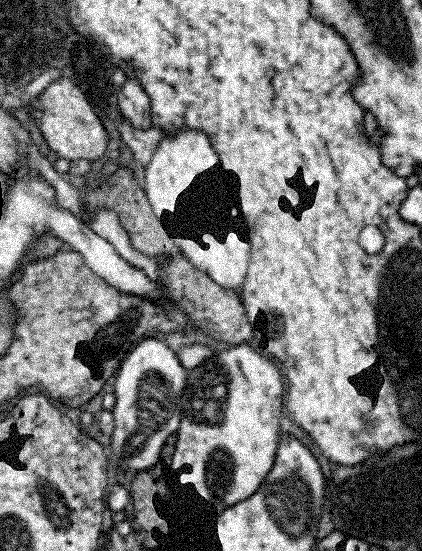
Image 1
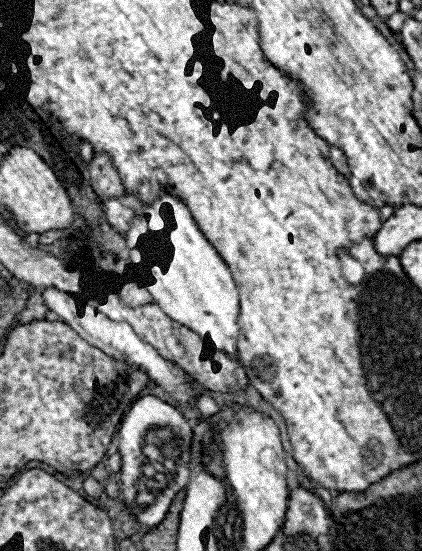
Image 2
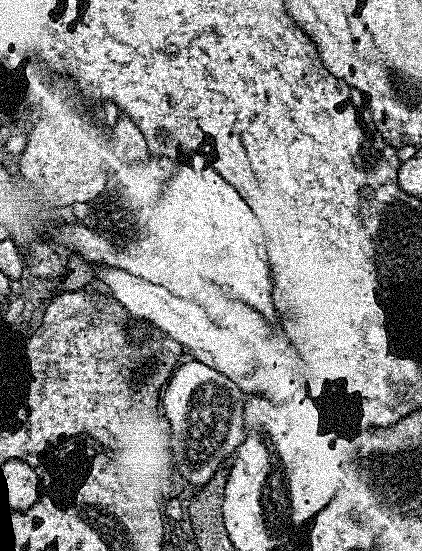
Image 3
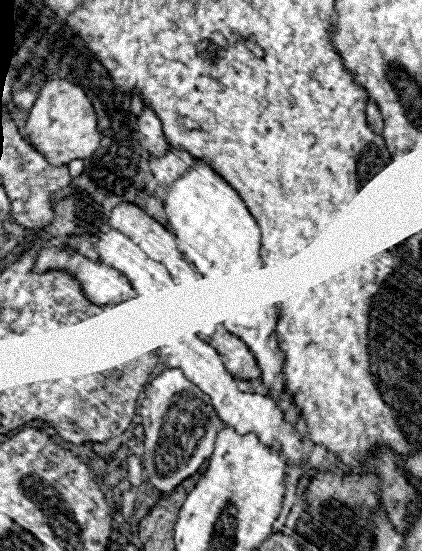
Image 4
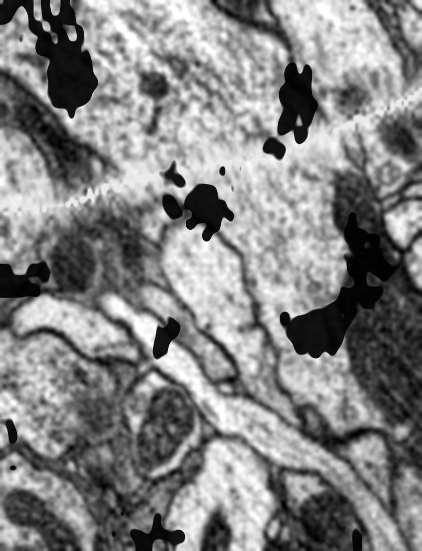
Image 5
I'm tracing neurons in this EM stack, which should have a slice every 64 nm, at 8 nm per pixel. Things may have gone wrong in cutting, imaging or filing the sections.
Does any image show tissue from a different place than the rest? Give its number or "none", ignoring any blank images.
none

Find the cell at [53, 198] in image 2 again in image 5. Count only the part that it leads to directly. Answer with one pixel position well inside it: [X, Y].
[13, 172]

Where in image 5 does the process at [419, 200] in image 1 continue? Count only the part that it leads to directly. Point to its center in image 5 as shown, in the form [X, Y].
[403, 222]

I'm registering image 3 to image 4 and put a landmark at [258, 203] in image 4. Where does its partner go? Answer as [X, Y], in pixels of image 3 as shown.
[253, 198]

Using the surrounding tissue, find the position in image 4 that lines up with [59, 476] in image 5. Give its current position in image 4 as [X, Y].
[71, 463]

